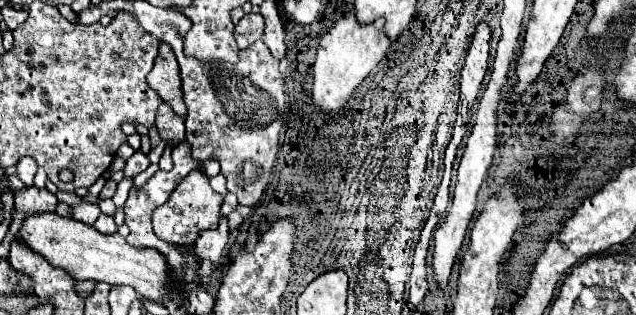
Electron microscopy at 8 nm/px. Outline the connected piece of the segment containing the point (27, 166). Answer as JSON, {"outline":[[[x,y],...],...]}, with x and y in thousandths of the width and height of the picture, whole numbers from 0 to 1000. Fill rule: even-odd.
{"outline":[[[44,495],[35,498],[28,511],[25,533],[28,533],[28,565],[42,590],[50,590],[55,552],[60,540],[57,511]]]}

